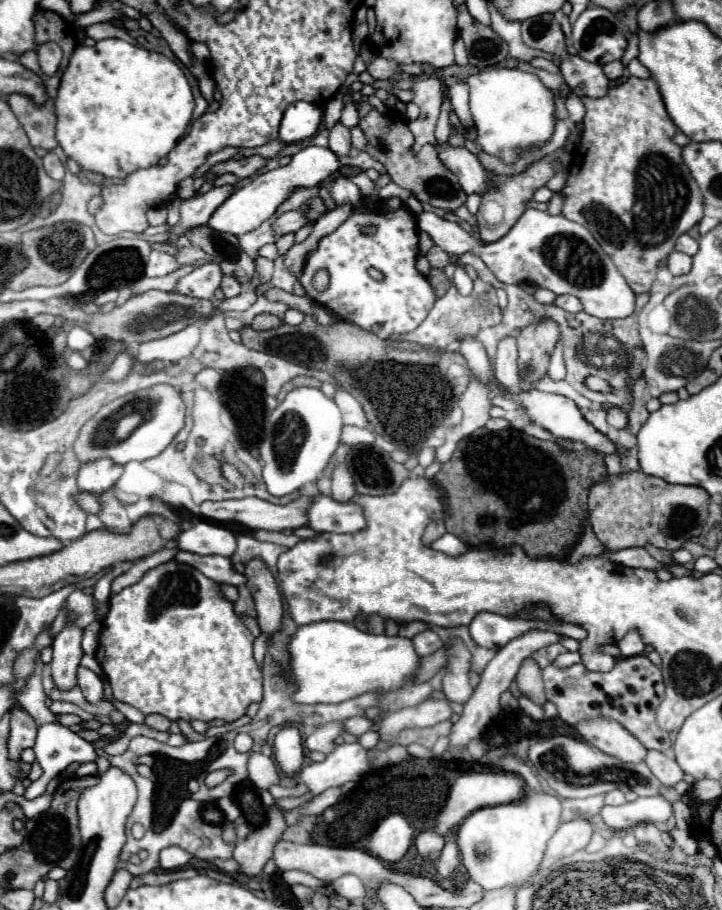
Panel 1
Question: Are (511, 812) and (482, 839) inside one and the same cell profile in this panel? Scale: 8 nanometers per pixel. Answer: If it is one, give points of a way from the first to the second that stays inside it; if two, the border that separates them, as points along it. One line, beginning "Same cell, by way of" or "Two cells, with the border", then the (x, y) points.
Same cell, by way of (494, 828)

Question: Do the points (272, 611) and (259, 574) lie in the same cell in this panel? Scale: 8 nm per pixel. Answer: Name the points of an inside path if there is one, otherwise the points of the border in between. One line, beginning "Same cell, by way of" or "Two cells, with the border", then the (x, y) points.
Same cell, by way of (272, 593)

